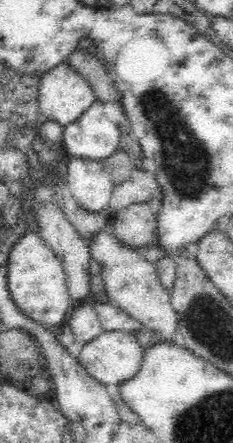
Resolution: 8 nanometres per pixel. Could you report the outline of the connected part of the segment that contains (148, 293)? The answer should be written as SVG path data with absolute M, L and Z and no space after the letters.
M110 227L94 233L86 245L90 259L98 262L101 267L99 274L104 284L101 298L170 341L177 333L178 317L171 304L171 294L159 282L155 263L144 258L143 250L124 246Z

